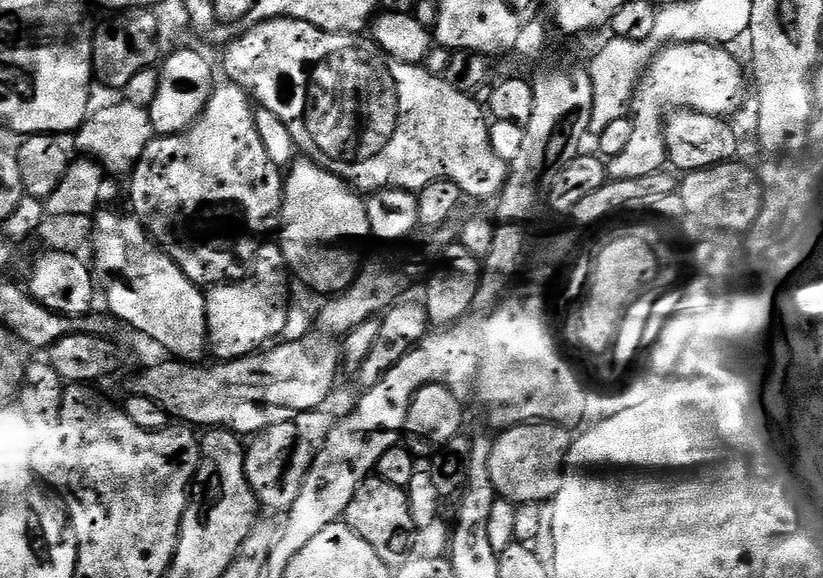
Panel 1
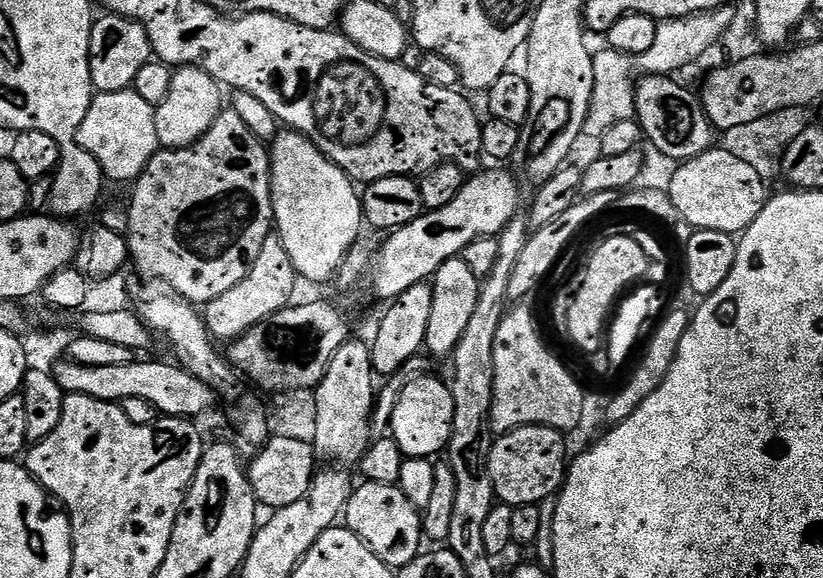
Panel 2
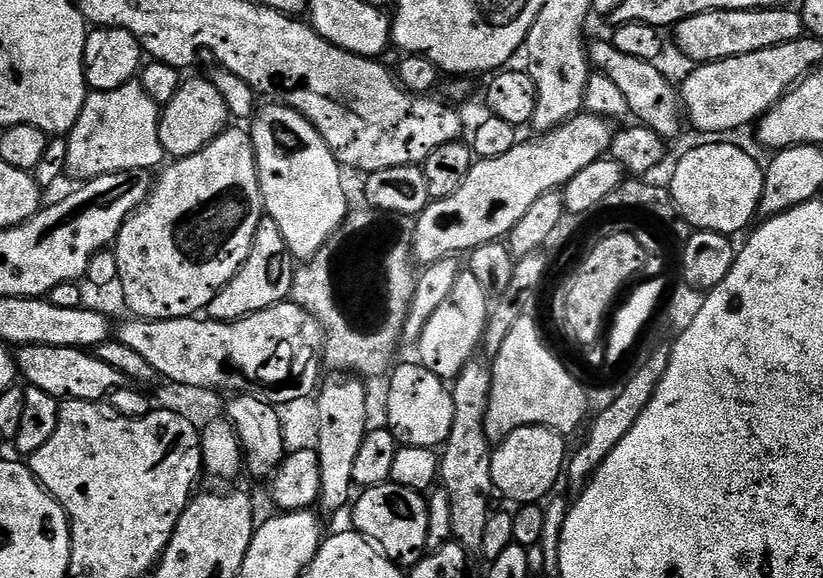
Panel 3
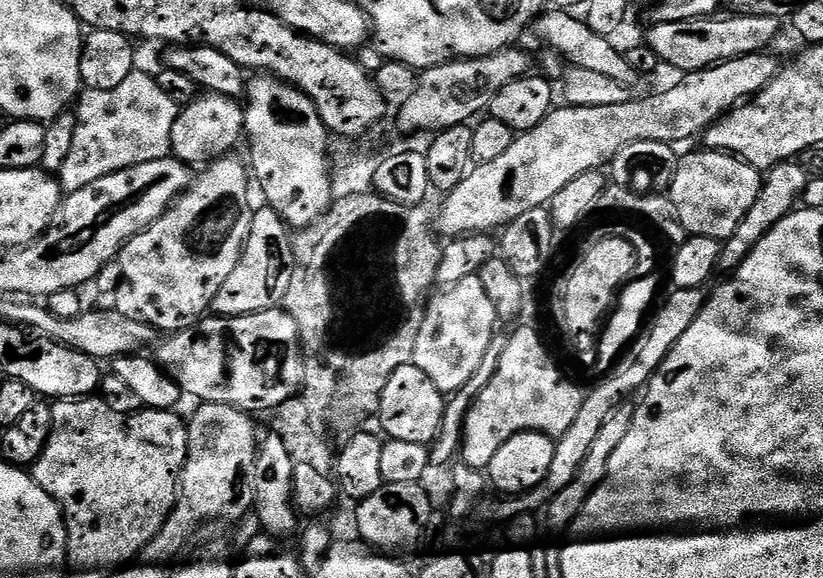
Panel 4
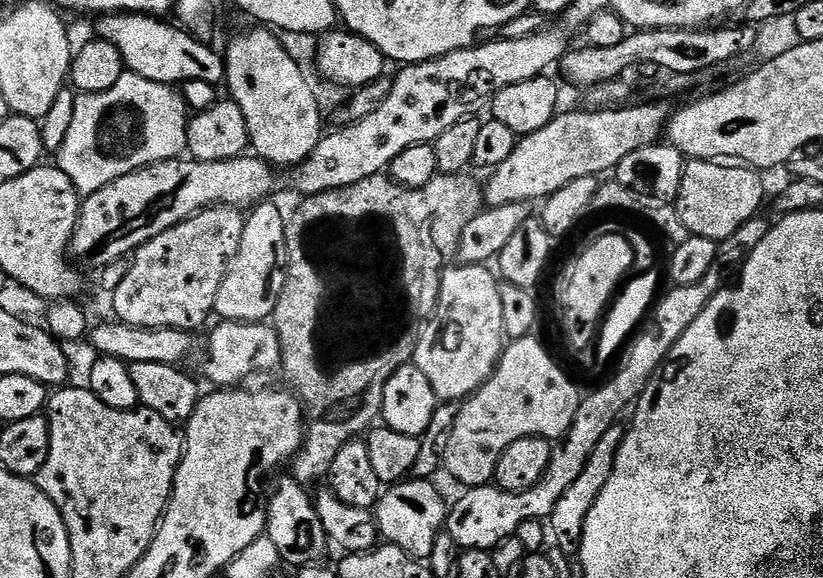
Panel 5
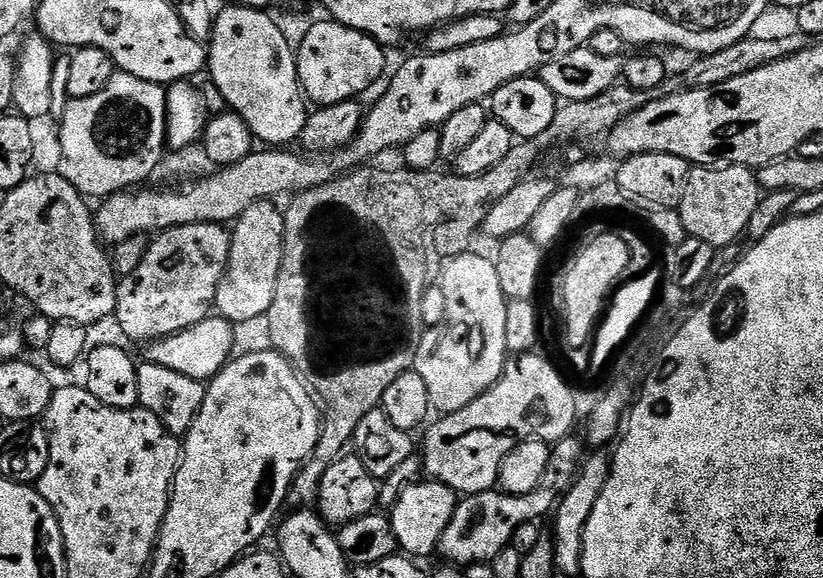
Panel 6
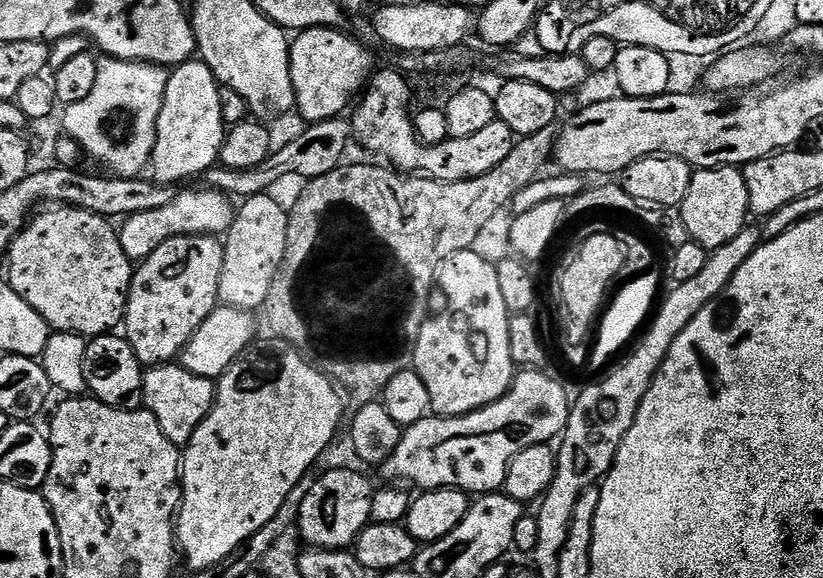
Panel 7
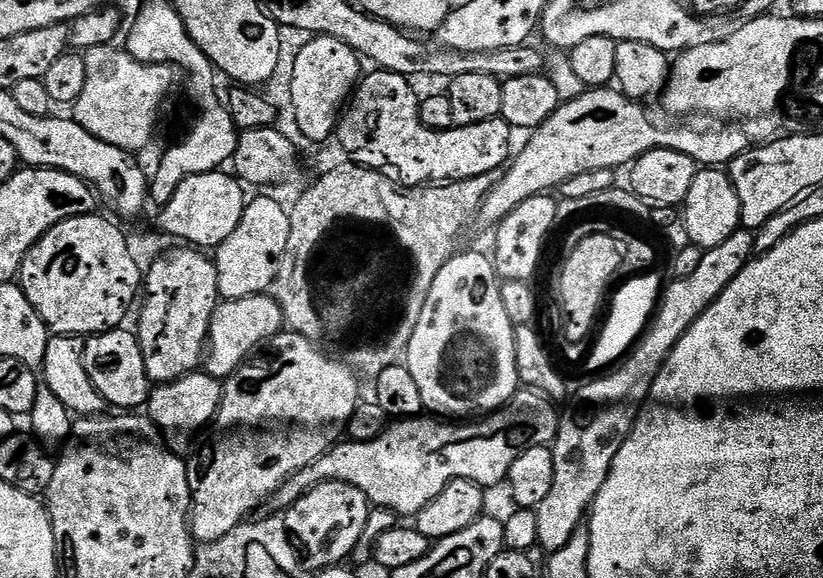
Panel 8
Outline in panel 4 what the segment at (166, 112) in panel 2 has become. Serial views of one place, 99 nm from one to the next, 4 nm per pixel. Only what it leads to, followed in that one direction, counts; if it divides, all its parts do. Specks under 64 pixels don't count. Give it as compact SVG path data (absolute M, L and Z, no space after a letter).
M215 94L197 95L192 104L179 109L174 130L172 131L171 155L189 166L207 165L229 155L228 152L236 143L241 143L244 131L244 108L240 100L231 100L229 96Z

